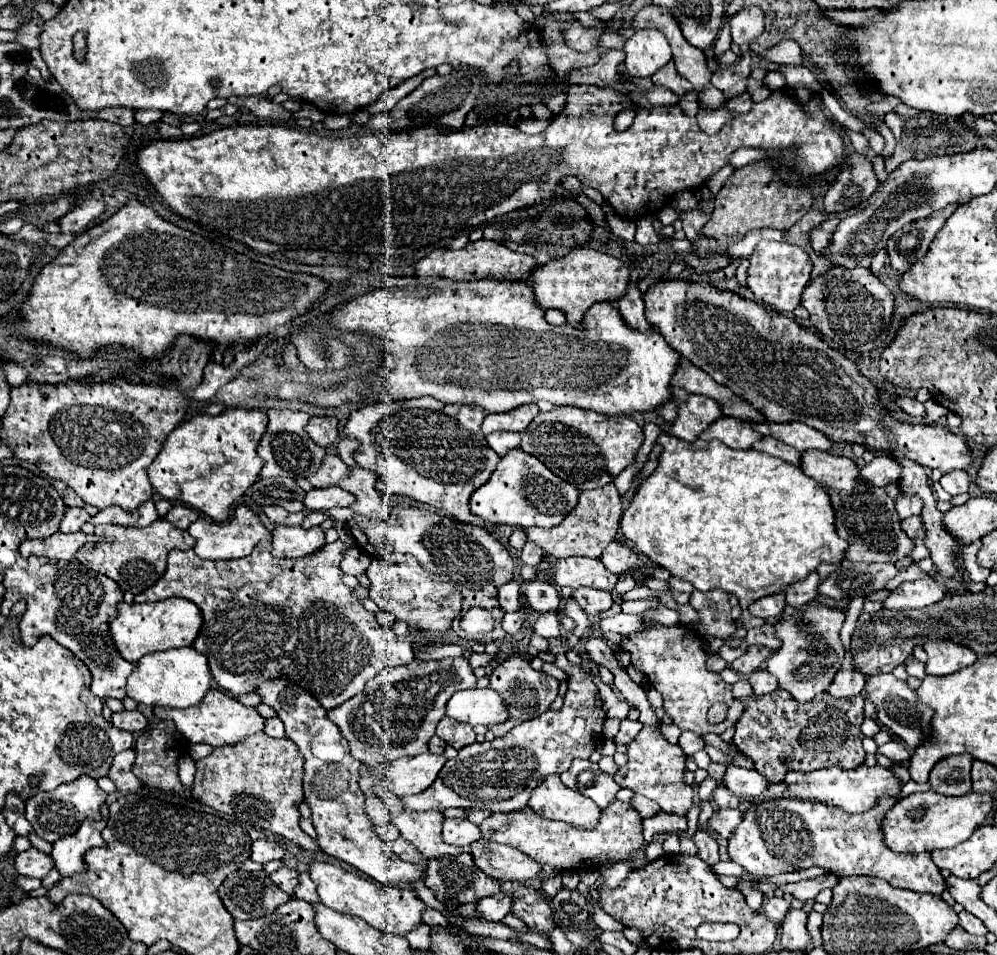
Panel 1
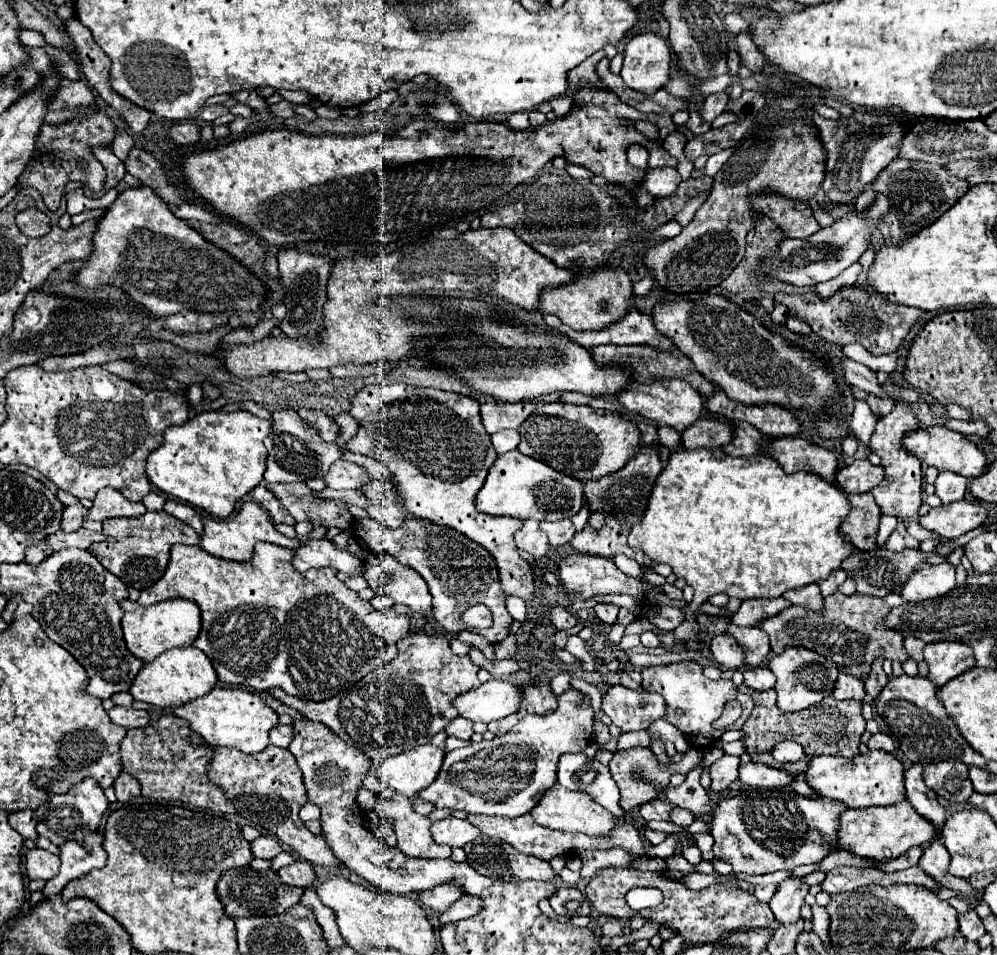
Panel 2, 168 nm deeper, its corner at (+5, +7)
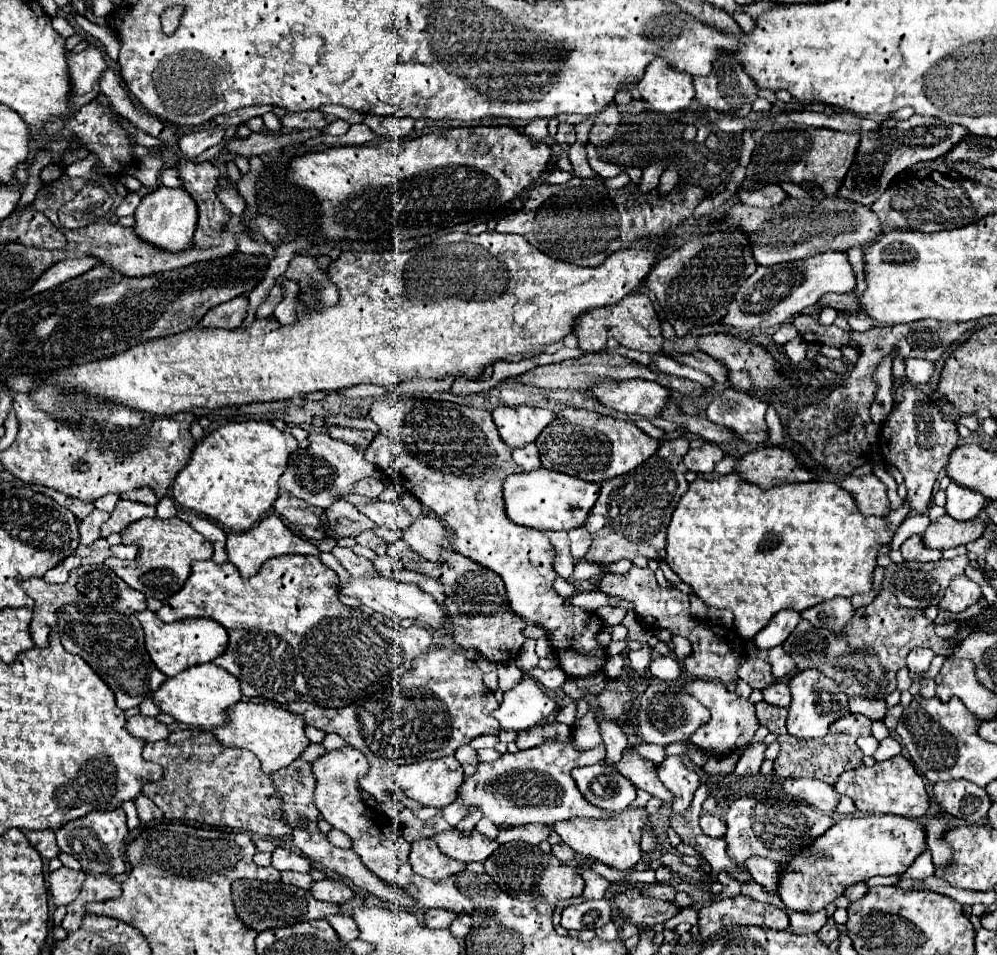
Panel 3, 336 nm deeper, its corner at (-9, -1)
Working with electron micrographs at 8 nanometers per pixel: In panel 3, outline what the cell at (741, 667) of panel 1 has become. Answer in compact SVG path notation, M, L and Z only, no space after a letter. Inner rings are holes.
M773 647L773 649L765 651L765 661L773 667L773 675L777 679L783 679L783 677L791 675L797 669L795 661L791 659L791 655L787 655L783 651L783 647Z

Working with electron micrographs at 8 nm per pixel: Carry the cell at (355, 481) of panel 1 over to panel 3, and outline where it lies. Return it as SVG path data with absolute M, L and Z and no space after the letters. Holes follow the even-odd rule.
M435 517L415 519L413 525L403 533L403 539L413 551L425 557L431 563L441 563L441 551L451 549L449 533L441 521Z

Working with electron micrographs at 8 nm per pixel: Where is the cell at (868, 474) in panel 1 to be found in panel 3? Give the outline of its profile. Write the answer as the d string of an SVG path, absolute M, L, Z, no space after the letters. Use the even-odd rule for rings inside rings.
M847 475L841 481L841 489L845 489L855 499L863 515L885 517L891 511L891 503L887 499L887 487L875 475L863 475L863 477Z

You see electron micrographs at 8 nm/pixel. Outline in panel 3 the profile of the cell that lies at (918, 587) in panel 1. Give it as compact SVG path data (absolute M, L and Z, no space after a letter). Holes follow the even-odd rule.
M959 575L951 581L947 595L943 597L943 603L939 605L939 609L951 611L951 613L961 613L967 607L979 603L979 599L981 599L981 587L977 583L973 583L971 579L967 579L965 575Z

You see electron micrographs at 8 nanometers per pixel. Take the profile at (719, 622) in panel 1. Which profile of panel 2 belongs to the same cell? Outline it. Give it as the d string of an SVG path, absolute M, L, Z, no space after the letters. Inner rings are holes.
M715 635L711 645L709 645L715 661L727 669L739 669L741 667L741 659L743 657L743 651L741 647L737 645L737 641L733 639L733 635Z

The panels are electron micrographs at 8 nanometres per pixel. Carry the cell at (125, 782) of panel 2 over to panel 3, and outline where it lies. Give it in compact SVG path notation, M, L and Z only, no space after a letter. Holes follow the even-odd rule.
M139 795L139 797L135 799L135 805L137 805L137 813L139 813L141 825L163 819L163 813L161 813L161 811L151 803L151 799L147 799L145 795Z

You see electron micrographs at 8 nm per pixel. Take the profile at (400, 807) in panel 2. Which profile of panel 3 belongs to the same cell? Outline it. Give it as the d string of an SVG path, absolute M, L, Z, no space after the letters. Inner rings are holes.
M433 843L433 853L411 855L409 861L411 861L411 867L417 875L433 879L433 881L447 879L447 877L451 877L451 875L465 869L463 863L459 863L455 859L447 859L447 855L443 855L439 851L439 847L435 847L435 843Z

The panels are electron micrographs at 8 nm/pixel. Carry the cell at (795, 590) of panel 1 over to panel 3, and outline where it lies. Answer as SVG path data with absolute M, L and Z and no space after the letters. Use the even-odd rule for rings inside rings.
M831 599L827 603L819 603L819 607L811 607L801 613L817 629L829 629L835 635L841 635L843 627L855 615L855 609L849 599Z

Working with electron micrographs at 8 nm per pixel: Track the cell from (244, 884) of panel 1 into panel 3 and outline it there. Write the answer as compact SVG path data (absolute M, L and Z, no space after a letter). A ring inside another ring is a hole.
M241 879L241 881L233 881L231 885L233 889L233 901L235 901L235 909L239 919L249 925L251 929L265 931L265 929L275 929L275 927L285 927L285 925L293 925L299 921L311 921L311 919L327 919L329 915L337 915L341 913L339 905L333 903L325 903L325 901L317 901L309 891L299 889L295 885L285 885L285 883L263 883L263 881L249 881L249 879Z

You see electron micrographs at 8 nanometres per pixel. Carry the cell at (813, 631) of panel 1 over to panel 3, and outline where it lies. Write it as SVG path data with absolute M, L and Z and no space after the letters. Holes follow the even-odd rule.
M815 669L799 671L797 675L793 675L789 681L789 687L791 687L793 701L791 701L789 715L787 715L787 731L795 739L825 737L829 731L829 725L849 713L847 695L839 691L839 685L835 685L835 681L831 681L829 677L825 677L823 673Z

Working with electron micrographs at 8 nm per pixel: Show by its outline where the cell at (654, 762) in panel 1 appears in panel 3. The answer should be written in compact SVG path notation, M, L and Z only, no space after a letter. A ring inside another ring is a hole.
M641 807L641 809L633 809L633 811L629 809L625 813L619 813L607 821L585 821L585 819L559 821L555 823L555 831L563 839L563 843L567 843L573 851L581 855L591 855L593 859L601 861L607 867L625 871L625 869L635 867L635 863L641 859L639 839L641 839L641 829L645 823L647 823L647 815L645 815L645 809Z

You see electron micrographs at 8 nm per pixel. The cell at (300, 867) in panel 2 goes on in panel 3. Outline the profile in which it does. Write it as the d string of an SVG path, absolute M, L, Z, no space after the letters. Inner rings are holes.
M333 879L315 881L315 885L311 889L311 895L319 901L327 901L327 903L335 903L335 905L347 903L355 897L355 893L349 885L345 885L341 881L333 881Z

